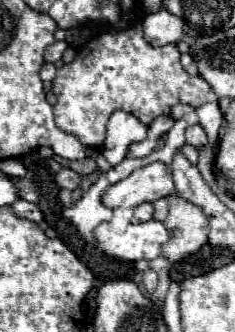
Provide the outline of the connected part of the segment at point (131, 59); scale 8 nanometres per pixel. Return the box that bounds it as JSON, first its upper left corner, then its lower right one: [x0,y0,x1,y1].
[52,25,216,147]

